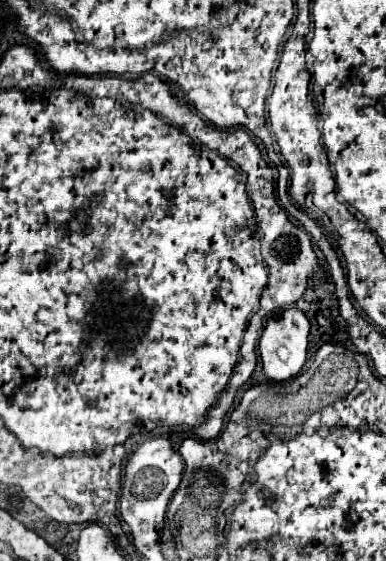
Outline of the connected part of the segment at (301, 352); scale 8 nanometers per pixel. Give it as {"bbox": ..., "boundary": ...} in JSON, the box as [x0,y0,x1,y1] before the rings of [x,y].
{"bbox":[259,307,309,383],"boundary":[[[289,307],[269,319],[259,339],[259,355],[261,355],[263,373],[267,375],[267,379],[281,383],[281,381],[289,381],[299,375],[301,367],[305,365],[305,357],[307,357],[307,343],[309,343],[307,337],[309,337],[309,321],[295,307]]]}

